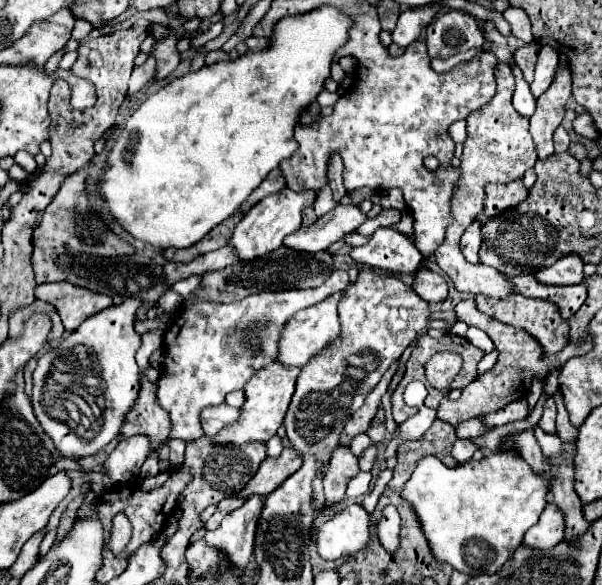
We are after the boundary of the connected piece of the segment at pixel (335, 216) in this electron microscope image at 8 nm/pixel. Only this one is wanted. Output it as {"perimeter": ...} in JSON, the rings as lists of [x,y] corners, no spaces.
{"perimeter":[[[337,205],[327,215],[319,217],[311,227],[301,227],[289,237],[285,237],[285,247],[317,253],[327,249],[331,243],[353,233],[365,221],[365,213],[357,205]]]}

